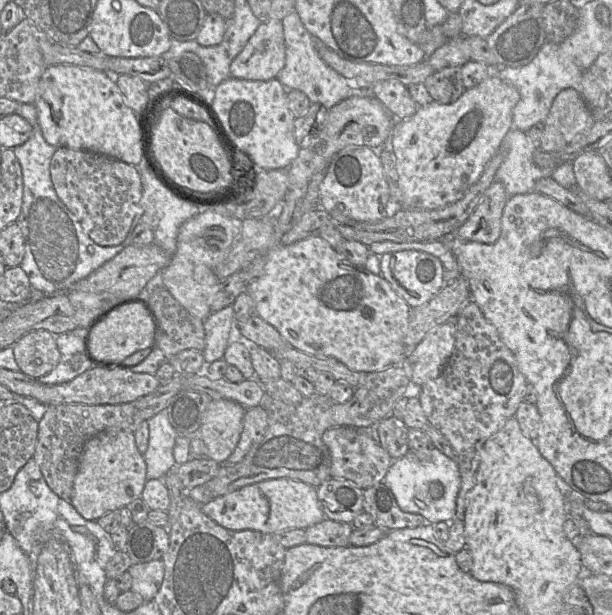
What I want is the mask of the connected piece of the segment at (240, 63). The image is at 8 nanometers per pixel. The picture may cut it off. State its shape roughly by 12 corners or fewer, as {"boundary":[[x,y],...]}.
{"boundary":[[281,20],[261,22],[231,77],[277,78],[285,66]]}

